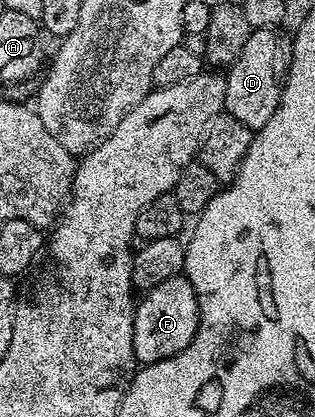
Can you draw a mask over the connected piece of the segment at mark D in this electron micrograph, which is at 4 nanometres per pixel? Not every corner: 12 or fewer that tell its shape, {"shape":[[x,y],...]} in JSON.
{"shape":[[253,30],[226,70],[224,110],[253,132],[274,116],[286,50]]}

